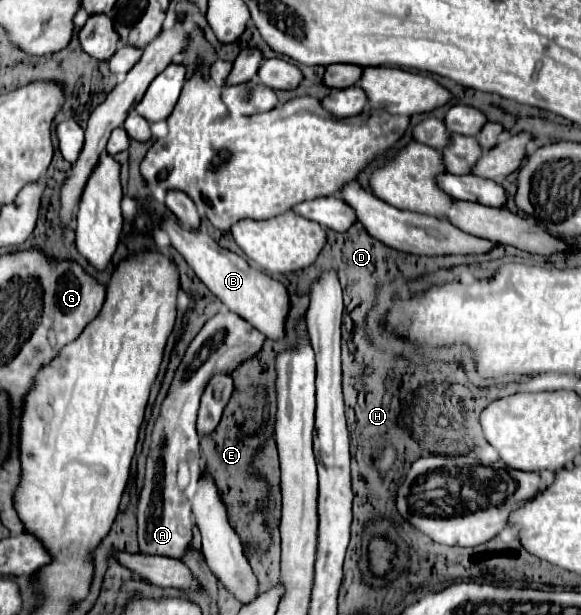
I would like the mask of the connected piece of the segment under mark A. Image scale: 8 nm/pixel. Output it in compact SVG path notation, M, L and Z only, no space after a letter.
M235 312L215 314L211 320L205 322L201 332L189 344L181 366L175 372L171 382L169 394L161 404L161 414L153 428L153 442L151 452L147 458L147 472L145 472L145 486L139 498L139 552L149 556L169 556L169 558L183 558L191 548L193 538L193 518L191 508L181 490L177 488L177 466L181 460L199 462L199 436L195 430L199 398L207 386L207 382L215 374L231 374L239 364L257 356L263 348L265 334L257 332L247 320L237 316Z

